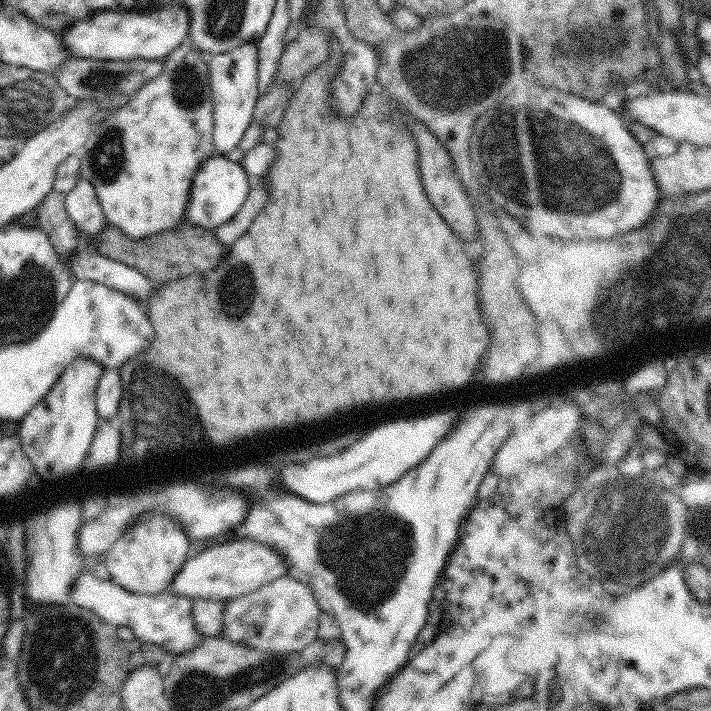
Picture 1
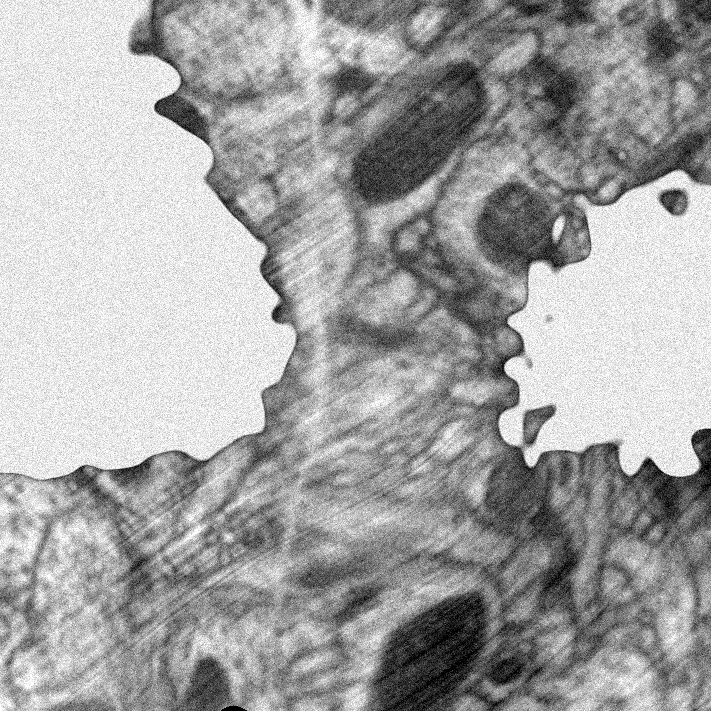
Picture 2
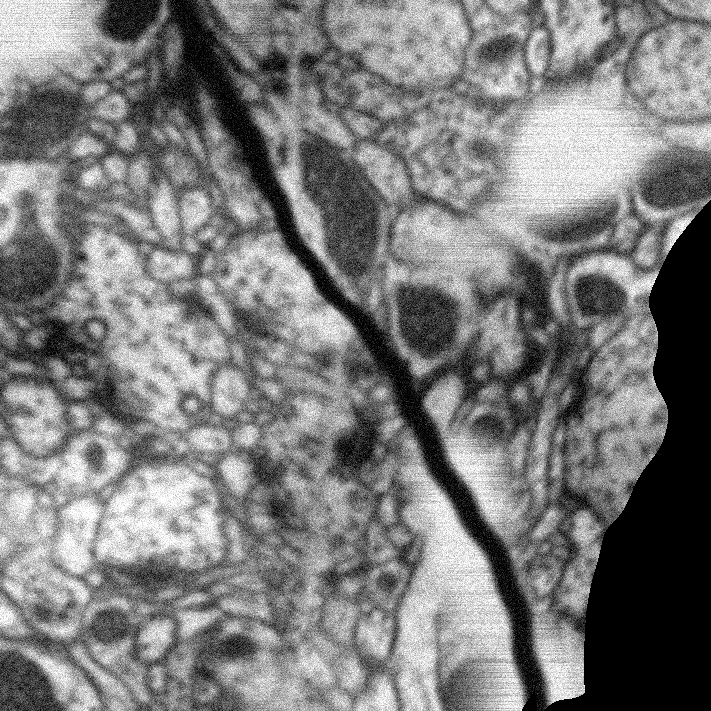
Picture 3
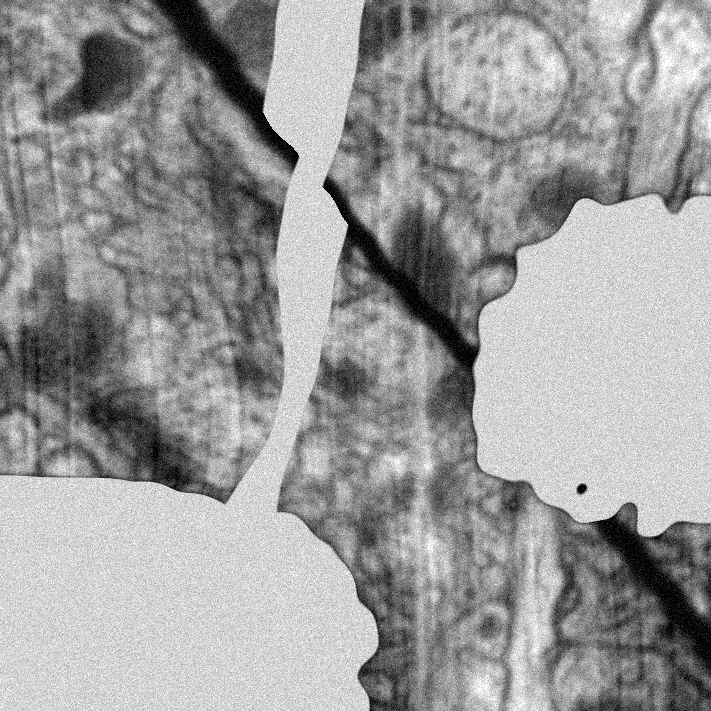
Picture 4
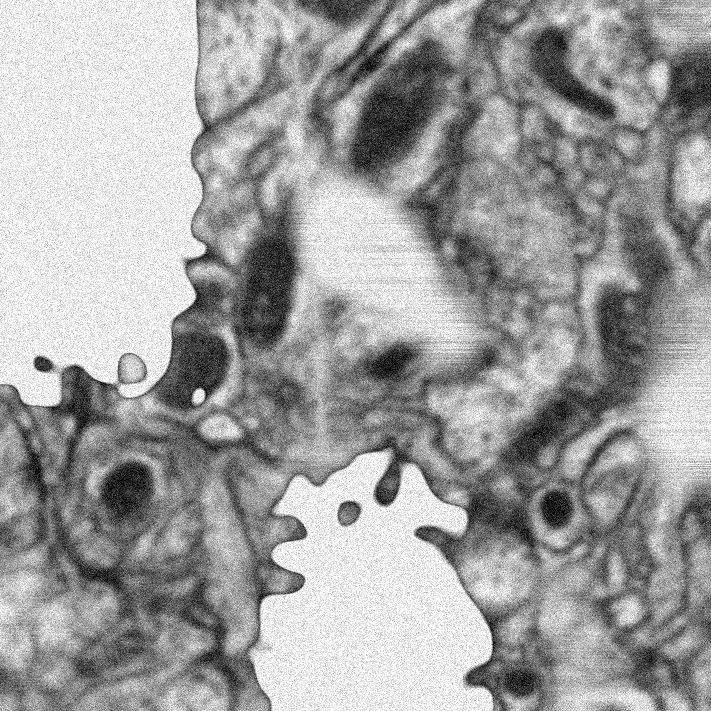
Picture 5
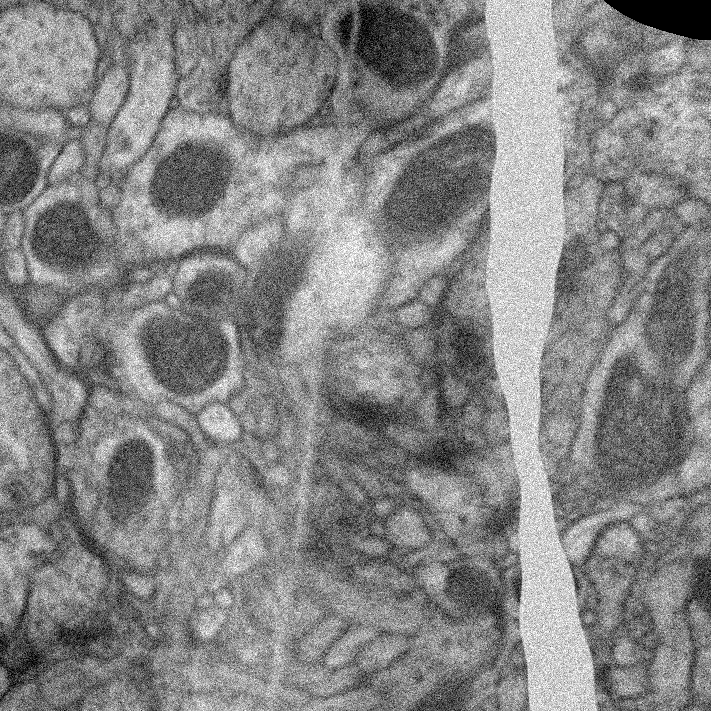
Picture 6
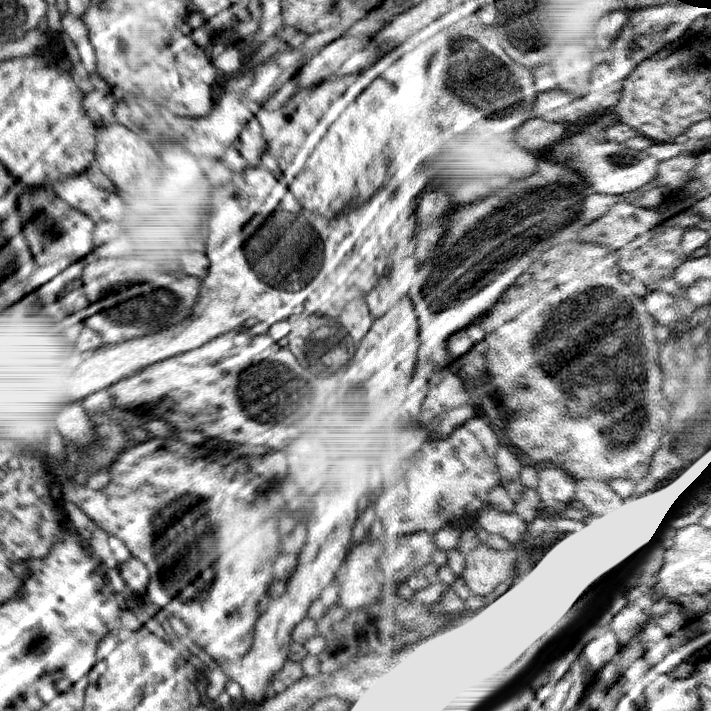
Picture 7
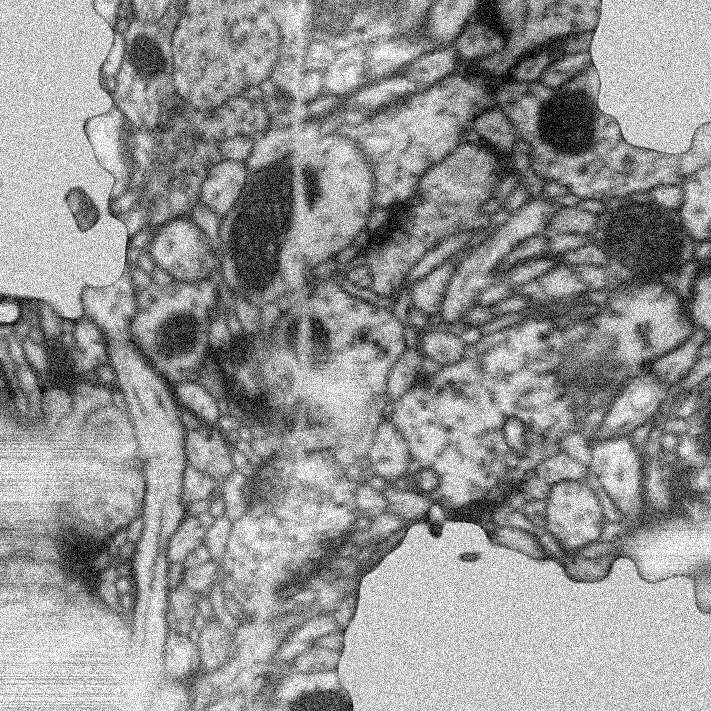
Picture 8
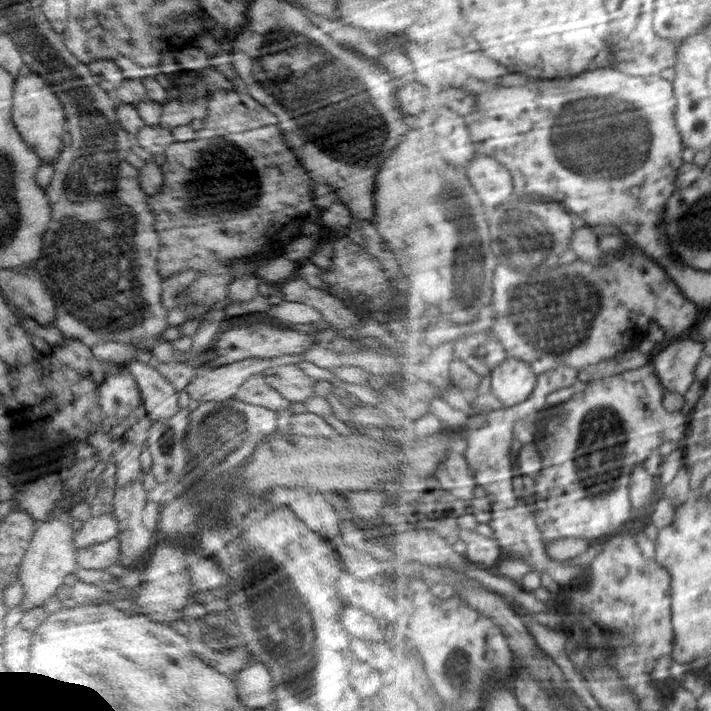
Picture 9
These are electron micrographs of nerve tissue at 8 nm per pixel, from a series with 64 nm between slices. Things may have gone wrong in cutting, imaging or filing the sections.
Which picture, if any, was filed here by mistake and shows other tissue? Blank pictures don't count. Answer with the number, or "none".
1

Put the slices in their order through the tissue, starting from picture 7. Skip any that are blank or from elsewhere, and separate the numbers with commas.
7, 2, 9, 6, 5, 4, 3, 8

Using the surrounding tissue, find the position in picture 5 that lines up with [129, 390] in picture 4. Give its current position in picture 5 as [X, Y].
[576, 376]

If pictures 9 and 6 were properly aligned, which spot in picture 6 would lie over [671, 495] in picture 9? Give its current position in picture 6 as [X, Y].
[56, 511]

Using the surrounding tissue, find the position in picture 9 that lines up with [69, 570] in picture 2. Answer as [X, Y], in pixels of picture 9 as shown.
[637, 636]

